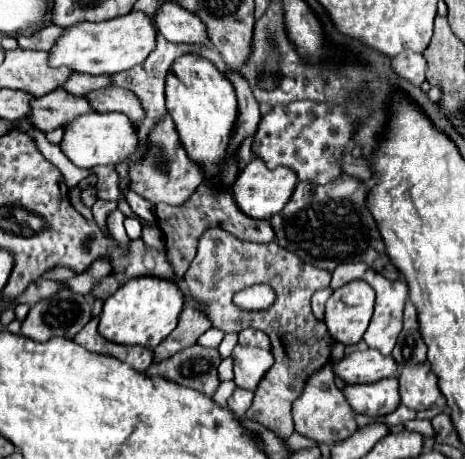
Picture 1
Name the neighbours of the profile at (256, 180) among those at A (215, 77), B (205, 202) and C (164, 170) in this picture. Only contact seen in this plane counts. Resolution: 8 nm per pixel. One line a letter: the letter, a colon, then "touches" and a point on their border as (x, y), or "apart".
A: touches (234, 181)
B: touches (242, 211)
C: apart

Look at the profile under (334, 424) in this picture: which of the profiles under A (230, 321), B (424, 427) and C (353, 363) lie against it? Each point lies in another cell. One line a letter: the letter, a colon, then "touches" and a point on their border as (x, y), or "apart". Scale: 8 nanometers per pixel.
A: touches (301, 394)
B: apart
C: touches (332, 370)

